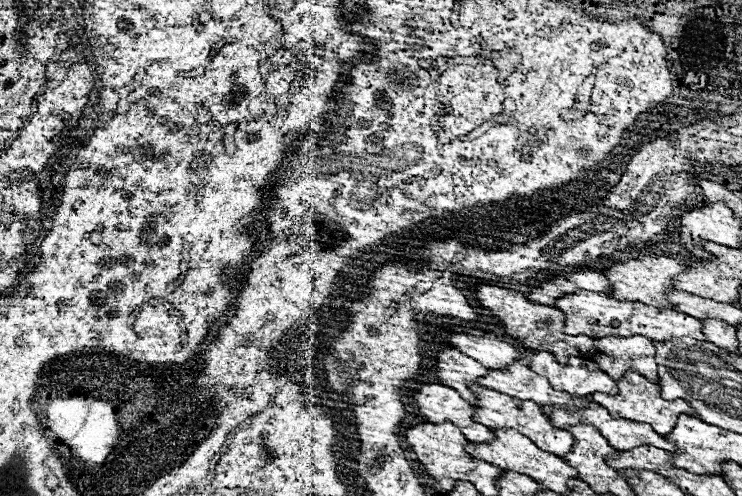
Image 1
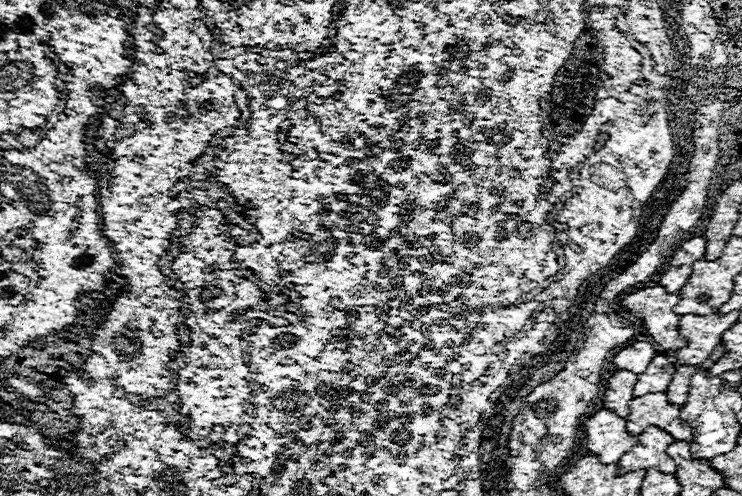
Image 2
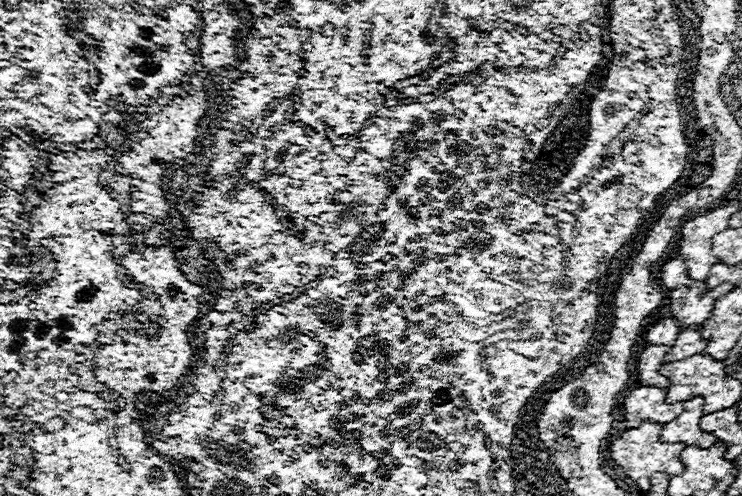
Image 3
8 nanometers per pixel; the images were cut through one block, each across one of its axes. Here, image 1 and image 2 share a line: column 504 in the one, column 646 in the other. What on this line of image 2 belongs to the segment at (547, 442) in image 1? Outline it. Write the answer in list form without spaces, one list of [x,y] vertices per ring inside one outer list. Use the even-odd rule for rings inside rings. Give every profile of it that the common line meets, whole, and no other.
[[[646,394],[628,402],[630,414],[626,418],[626,430],[630,434],[642,434],[648,426],[658,426],[674,440],[692,440],[692,430],[680,422],[680,406],[668,406],[666,394]]]

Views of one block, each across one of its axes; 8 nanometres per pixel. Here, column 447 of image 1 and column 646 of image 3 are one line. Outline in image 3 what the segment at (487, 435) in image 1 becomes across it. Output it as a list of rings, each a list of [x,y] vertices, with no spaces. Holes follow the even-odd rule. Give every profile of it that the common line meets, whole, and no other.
[[[640,386],[632,390],[626,400],[626,420],[628,426],[634,428],[640,422],[672,422],[672,418],[678,418],[678,414],[684,410],[682,402],[666,404],[666,388],[656,388],[656,386]]]

